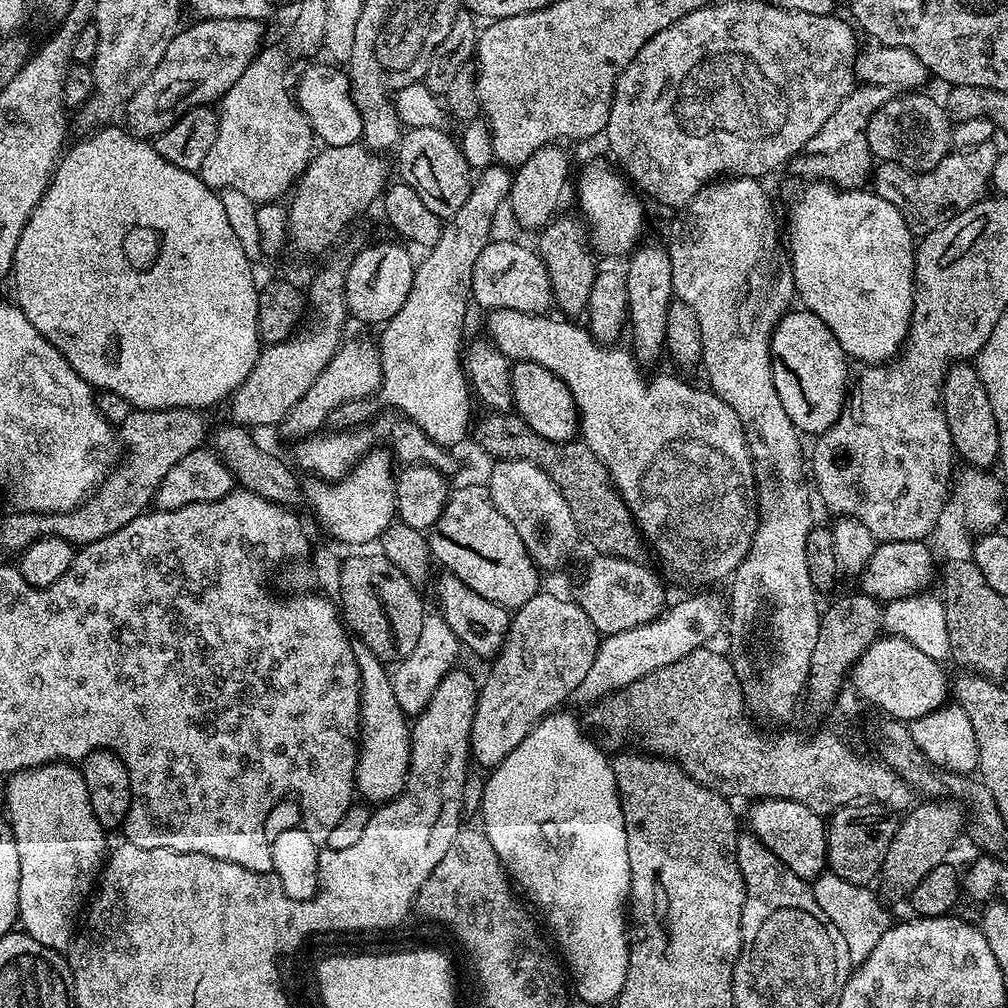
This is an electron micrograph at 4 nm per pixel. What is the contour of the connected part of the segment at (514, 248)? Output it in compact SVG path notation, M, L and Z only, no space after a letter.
M493 239L478 254L472 271L471 299L478 301L486 310L505 308L531 314L544 314L553 307L550 295L548 271L539 255L512 240Z

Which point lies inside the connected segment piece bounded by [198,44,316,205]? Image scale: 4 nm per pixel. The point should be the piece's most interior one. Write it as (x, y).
(265, 141)

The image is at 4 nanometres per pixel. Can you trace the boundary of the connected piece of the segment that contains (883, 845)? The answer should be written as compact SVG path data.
M857 802L839 808L826 820L828 834L827 871L833 872L851 884L871 885L883 869L886 850L896 833L897 817L884 805L875 802Z

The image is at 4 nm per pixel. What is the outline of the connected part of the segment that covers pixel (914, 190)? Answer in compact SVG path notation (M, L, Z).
M989 142L979 144L977 148L949 151L940 165L929 172L911 172L909 168L889 160L877 163L874 168L874 191L900 211L913 237L922 238L989 195L998 155L998 148L994 145Z

